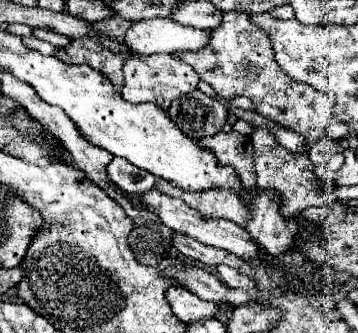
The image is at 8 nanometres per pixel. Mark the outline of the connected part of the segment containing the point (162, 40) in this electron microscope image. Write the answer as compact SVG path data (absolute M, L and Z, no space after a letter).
M172 19L136 21L124 35L124 45L138 55L196 51L210 39L210 31L200 31L174 23Z

